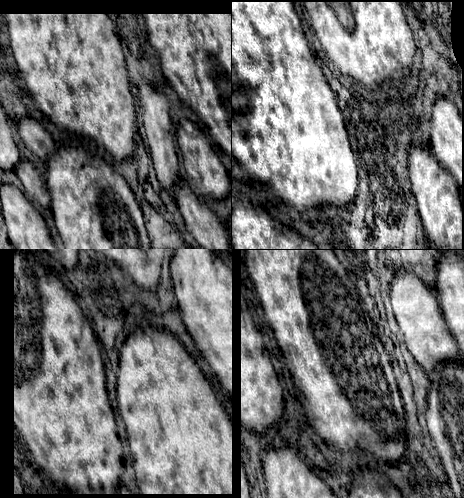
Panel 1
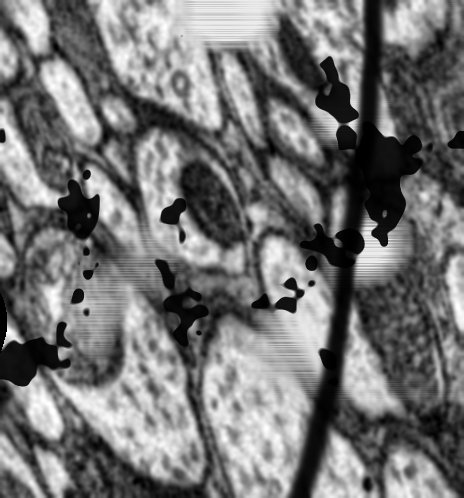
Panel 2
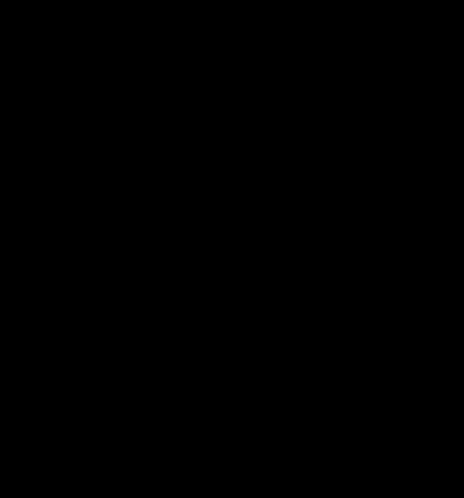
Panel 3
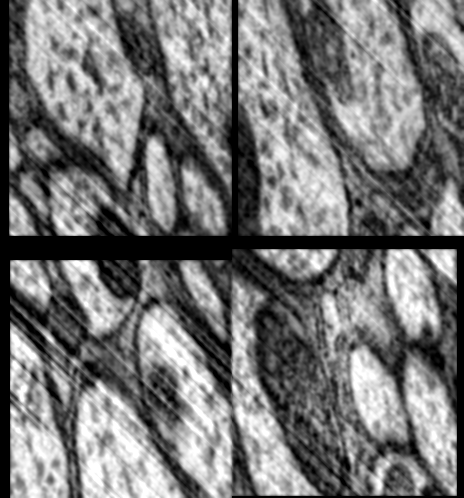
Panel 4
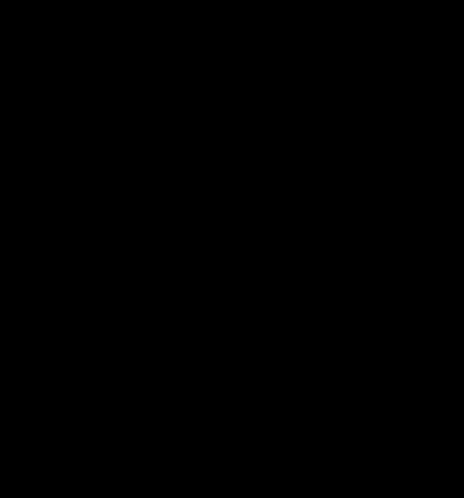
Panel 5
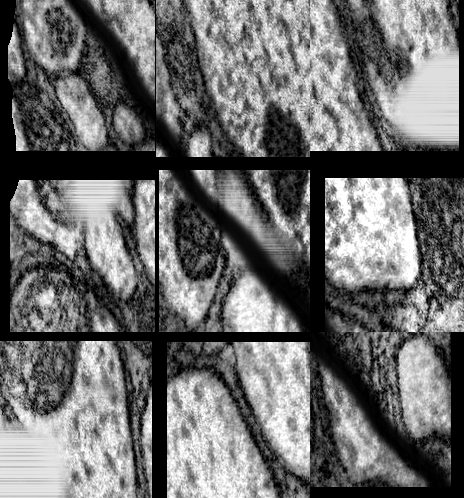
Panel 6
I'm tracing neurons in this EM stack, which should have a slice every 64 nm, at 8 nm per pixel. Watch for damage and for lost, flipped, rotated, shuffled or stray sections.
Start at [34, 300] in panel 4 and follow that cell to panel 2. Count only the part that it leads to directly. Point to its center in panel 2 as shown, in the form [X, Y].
[112, 207]

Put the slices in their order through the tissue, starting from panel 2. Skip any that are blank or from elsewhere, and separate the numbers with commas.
2, 1, 6, 4

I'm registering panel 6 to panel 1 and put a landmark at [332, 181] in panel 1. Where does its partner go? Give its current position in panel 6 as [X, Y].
[392, 255]

